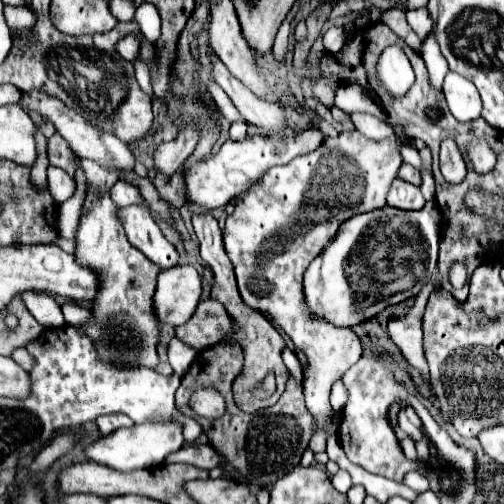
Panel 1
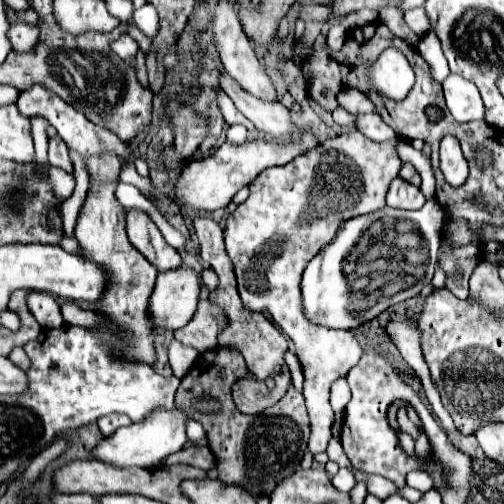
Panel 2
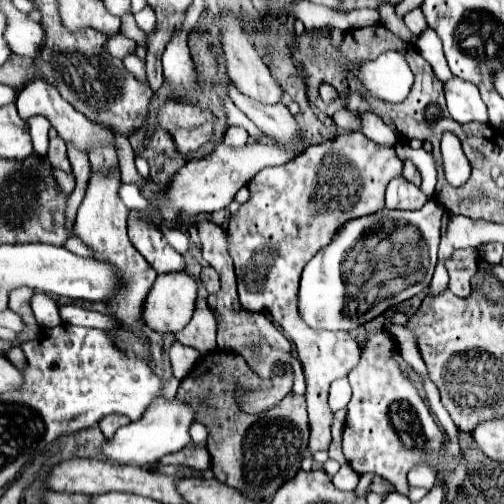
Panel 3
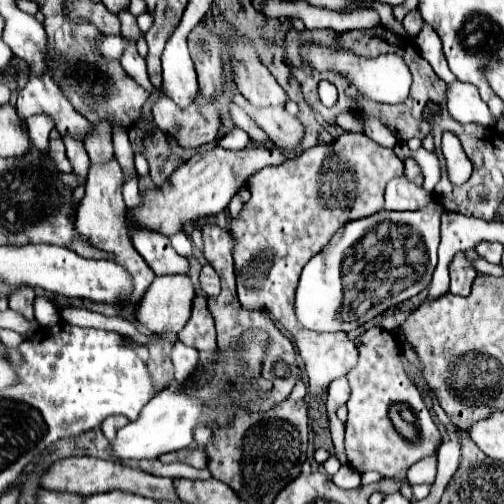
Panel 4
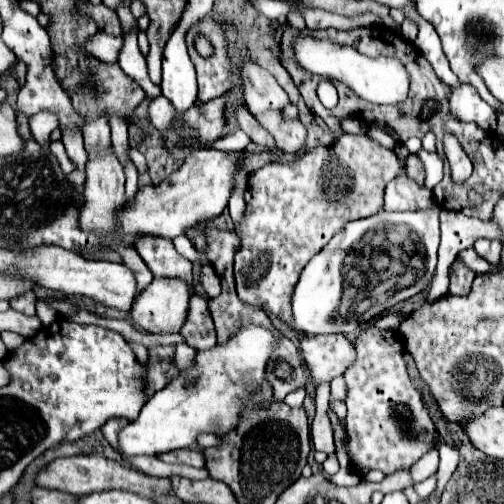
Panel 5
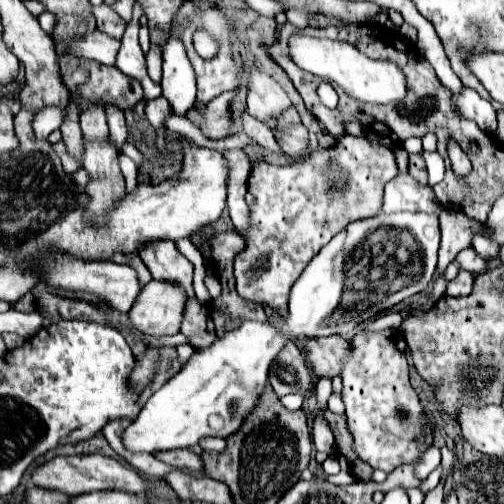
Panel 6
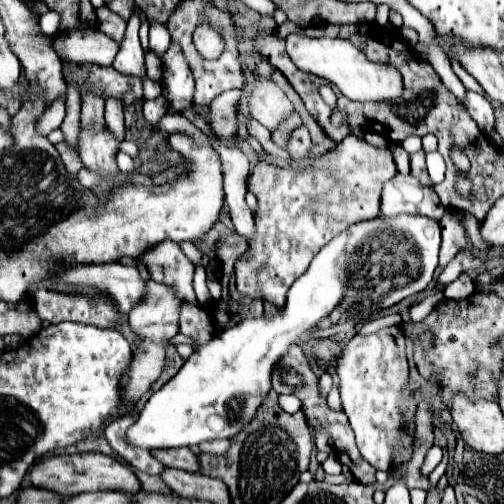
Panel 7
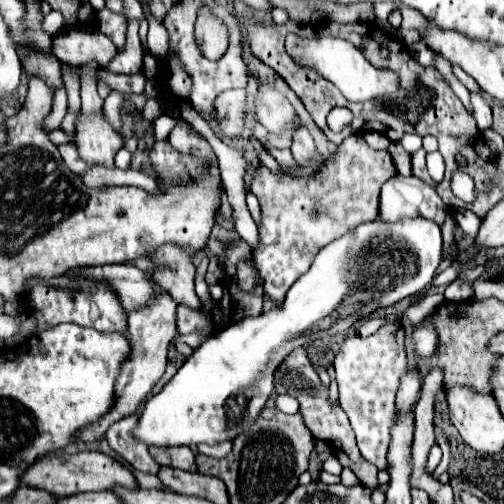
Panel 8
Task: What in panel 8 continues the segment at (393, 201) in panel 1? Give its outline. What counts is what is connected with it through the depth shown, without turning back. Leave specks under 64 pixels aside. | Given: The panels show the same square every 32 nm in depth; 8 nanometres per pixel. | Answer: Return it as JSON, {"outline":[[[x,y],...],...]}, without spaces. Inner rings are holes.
{"outline":[[[396,174],[382,186],[378,220],[396,222],[404,218],[426,218],[442,226],[448,216],[450,208],[440,200],[436,190],[416,176]]]}

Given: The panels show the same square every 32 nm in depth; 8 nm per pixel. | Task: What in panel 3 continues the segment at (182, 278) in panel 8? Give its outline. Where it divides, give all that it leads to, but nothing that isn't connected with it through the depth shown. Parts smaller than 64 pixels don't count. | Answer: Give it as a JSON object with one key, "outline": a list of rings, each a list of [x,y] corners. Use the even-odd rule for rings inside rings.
{"outline":[[[132,210],[128,216],[128,236],[156,274],[186,270],[184,258],[168,244],[164,234],[156,226],[148,224],[148,220],[142,220],[136,210]]]}

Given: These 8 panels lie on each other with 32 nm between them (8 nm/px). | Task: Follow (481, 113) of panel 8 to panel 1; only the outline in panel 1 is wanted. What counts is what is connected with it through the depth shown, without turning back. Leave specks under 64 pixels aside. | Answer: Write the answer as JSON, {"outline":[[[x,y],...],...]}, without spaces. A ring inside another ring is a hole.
{"outline":[[[448,72],[444,78],[442,90],[446,96],[448,108],[456,120],[470,122],[480,118],[482,100],[480,100],[480,94],[476,92],[476,86],[470,80],[460,78],[454,72]]]}

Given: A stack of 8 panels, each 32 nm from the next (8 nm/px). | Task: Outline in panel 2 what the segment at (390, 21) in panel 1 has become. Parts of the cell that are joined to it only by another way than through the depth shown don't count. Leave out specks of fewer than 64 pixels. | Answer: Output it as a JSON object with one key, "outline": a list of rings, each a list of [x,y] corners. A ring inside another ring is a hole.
{"outline":[[[385,6],[379,10],[379,21],[386,25],[391,32],[396,34],[406,34],[407,24],[404,14],[396,7]],[[400,24],[400,26],[398,26]]]}

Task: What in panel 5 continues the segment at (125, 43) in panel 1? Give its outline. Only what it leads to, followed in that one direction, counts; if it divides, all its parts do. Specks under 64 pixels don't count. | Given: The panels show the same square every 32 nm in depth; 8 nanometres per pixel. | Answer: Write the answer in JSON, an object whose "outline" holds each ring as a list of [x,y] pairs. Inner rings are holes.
{"outline":[[[96,32],[88,38],[88,42],[82,46],[82,52],[90,58],[98,58],[100,62],[114,64],[118,58],[118,52],[122,48],[122,38],[112,38],[108,34]]]}

